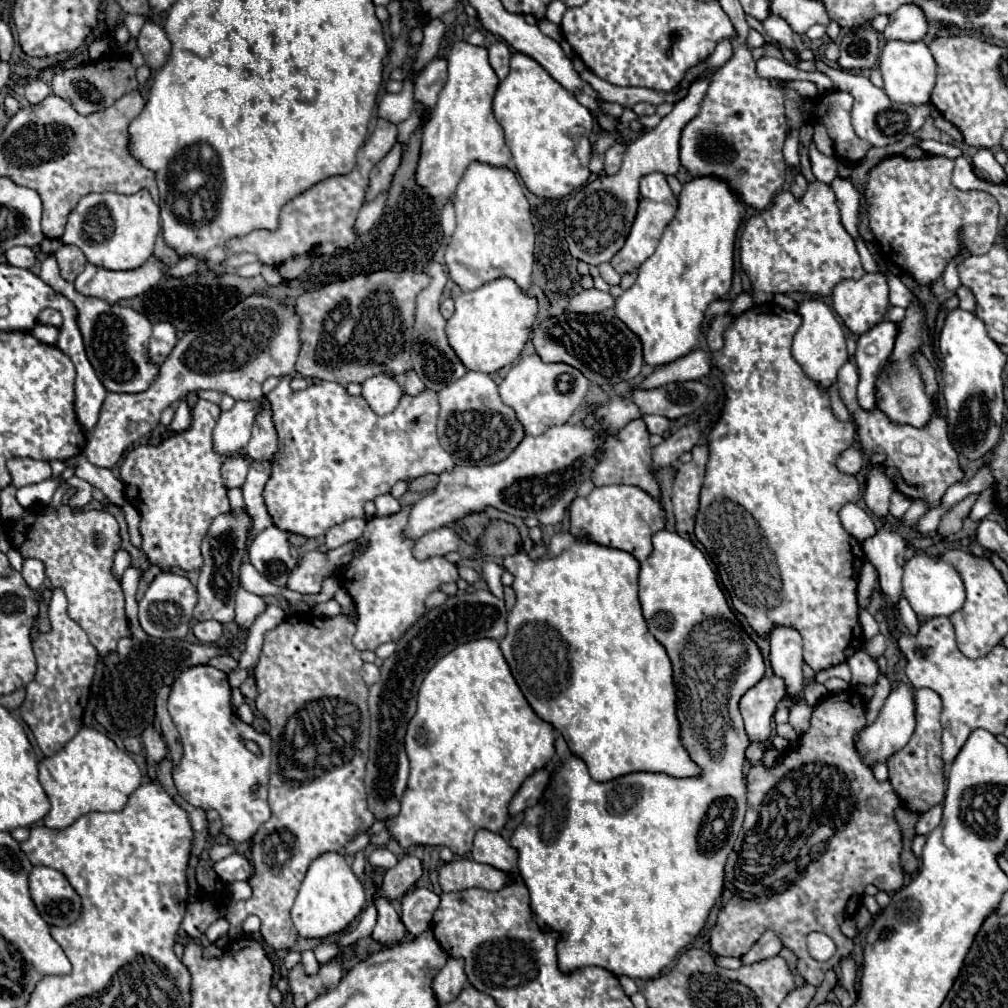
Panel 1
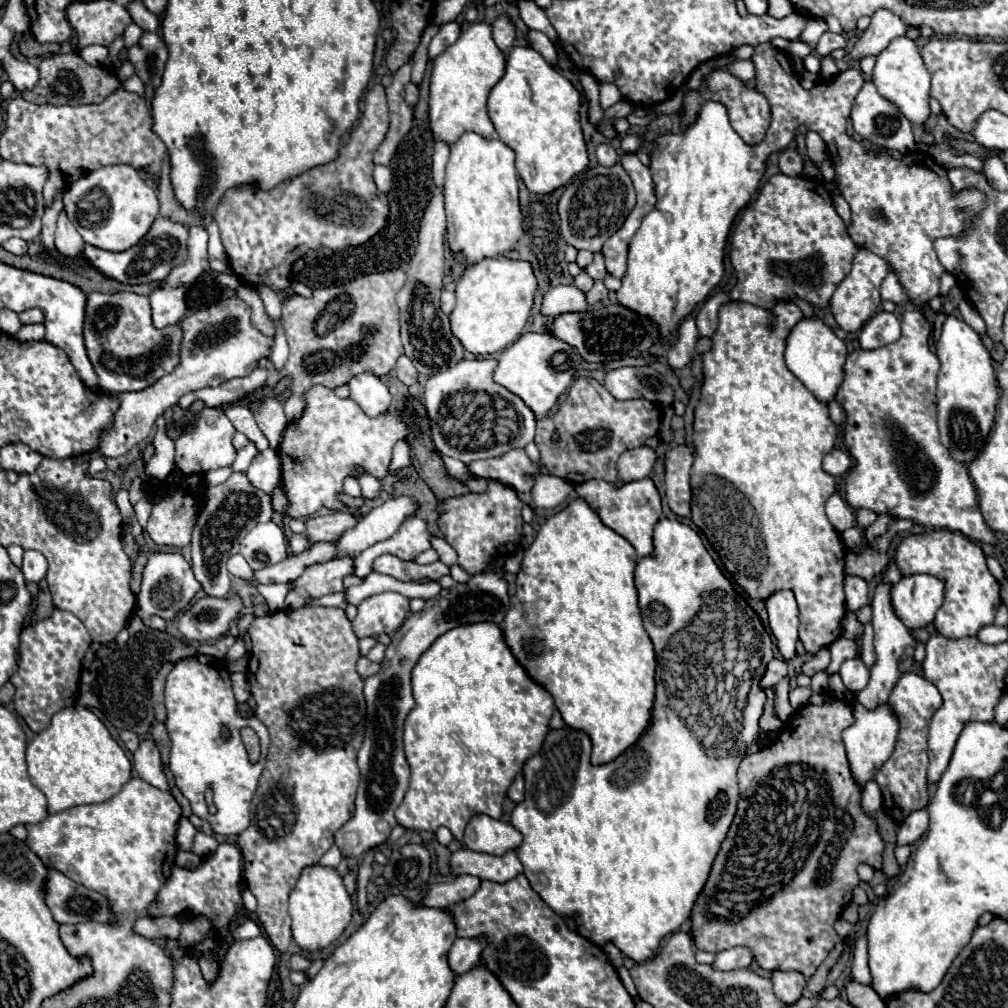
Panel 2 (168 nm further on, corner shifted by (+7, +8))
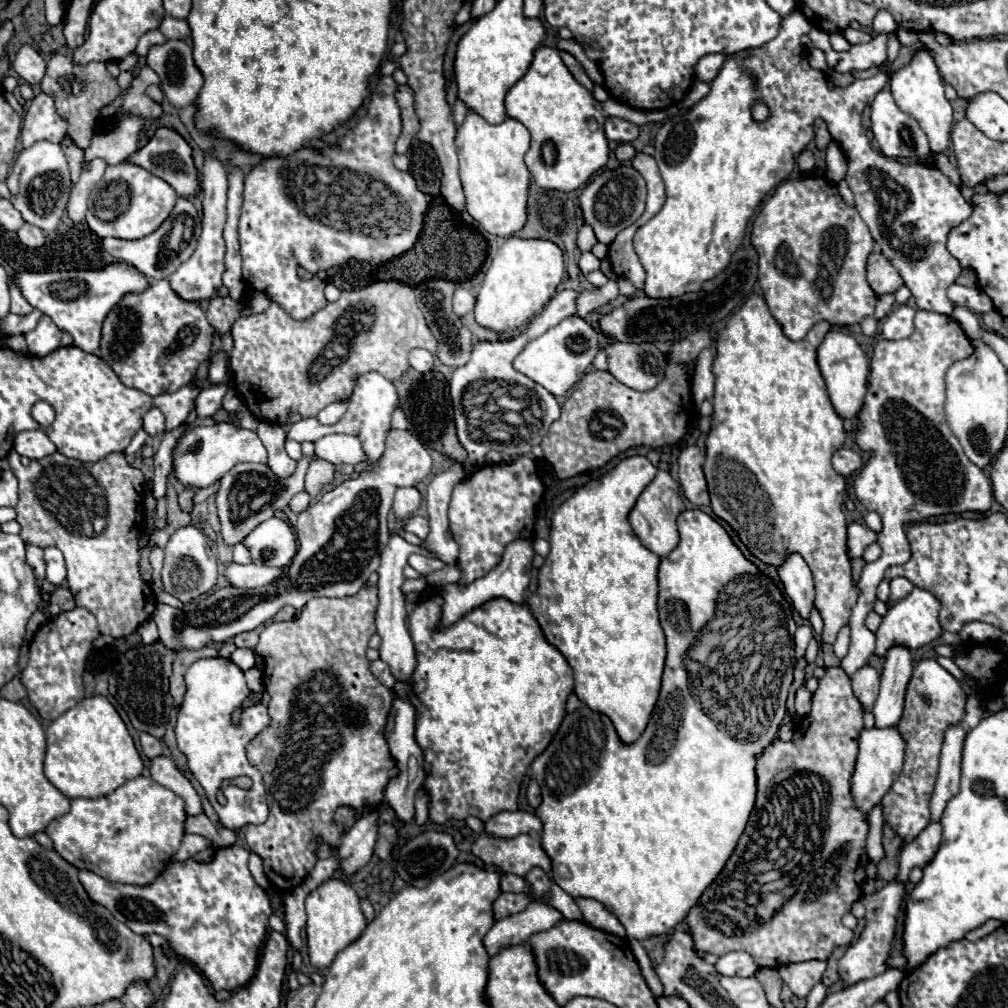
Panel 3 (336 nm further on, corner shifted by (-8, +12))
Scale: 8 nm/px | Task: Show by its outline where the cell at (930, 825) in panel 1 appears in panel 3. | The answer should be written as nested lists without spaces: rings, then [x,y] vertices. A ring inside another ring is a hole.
[[[929,823],[927,829],[909,845],[899,855],[899,879],[903,883],[909,881],[909,871],[913,867],[923,869],[937,853],[941,843],[941,825],[939,823]]]

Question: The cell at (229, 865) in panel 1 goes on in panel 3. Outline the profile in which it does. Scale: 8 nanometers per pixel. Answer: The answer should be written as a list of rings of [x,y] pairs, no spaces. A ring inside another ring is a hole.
[[[231,845],[225,849],[219,849],[215,853],[215,859],[209,863],[197,863],[195,859],[187,859],[181,863],[169,863],[161,875],[149,883],[149,885],[123,885],[123,883],[111,883],[91,871],[79,871],[79,881],[87,889],[89,897],[111,909],[115,913],[115,919],[123,921],[129,929],[135,933],[157,933],[167,939],[171,951],[183,959],[187,959],[215,991],[227,989],[233,991],[237,987],[243,987],[249,983],[249,979],[255,975],[259,953],[263,947],[263,941],[269,933],[267,919],[271,915],[271,905],[267,893],[255,883],[249,867],[247,867],[249,851],[241,845]]]

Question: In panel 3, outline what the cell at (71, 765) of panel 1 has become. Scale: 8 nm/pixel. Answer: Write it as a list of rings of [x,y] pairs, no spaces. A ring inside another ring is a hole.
[[[103,695],[85,697],[73,709],[65,711],[61,717],[51,721],[47,727],[47,755],[45,755],[45,777],[69,799],[75,797],[101,797],[115,791],[129,779],[139,777],[143,771],[143,761],[135,749],[135,743],[119,717],[117,709]]]

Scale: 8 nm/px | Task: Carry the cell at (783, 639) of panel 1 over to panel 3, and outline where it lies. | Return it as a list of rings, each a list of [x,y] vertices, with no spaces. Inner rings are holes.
[[[791,553],[783,565],[779,565],[779,575],[783,579],[785,591],[793,601],[793,607],[803,615],[809,617],[815,599],[815,587],[811,569],[807,567],[805,559],[799,553]]]

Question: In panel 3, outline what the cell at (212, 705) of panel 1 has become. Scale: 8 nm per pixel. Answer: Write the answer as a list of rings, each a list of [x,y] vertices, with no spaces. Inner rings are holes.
[[[223,657],[199,659],[185,673],[185,683],[187,683],[187,693],[185,693],[185,701],[179,709],[175,733],[177,733],[179,749],[187,757],[189,771],[193,773],[193,777],[201,783],[201,787],[209,795],[207,799],[215,807],[223,827],[237,831],[243,825],[263,823],[267,819],[267,813],[269,813],[267,801],[265,801],[263,777],[247,761],[245,747],[259,731],[263,731],[269,725],[267,709],[263,705],[261,705],[261,709],[257,709],[259,705],[253,705],[249,709],[241,709],[243,701],[249,697],[249,687],[245,683],[243,671],[231,659],[223,659]],[[235,713],[239,713],[237,723],[233,721]],[[241,775],[251,777],[253,785],[247,791],[237,789],[239,791],[239,799],[237,799],[239,807],[233,805],[233,803],[219,805],[217,799],[215,799],[217,785],[221,785],[225,779],[235,779],[235,777],[241,777]],[[245,797],[247,797],[247,803],[249,803],[247,807],[241,805],[245,801]]]

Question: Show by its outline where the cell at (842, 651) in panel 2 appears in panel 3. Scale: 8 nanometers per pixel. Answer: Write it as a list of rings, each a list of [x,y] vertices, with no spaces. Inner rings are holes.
[[[913,589],[905,599],[901,599],[899,603],[895,603],[887,615],[883,617],[875,637],[877,637],[877,643],[875,643],[875,655],[877,657],[885,657],[885,653],[893,647],[893,645],[901,645],[901,647],[907,647],[907,649],[919,649],[931,641],[935,641],[939,635],[941,635],[941,625],[937,621],[937,615],[939,615],[939,599],[935,595],[931,595],[929,591],[923,591],[923,589]]]

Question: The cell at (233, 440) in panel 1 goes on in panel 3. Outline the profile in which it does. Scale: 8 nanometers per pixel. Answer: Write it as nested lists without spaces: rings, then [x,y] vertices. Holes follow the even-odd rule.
[[[231,423],[197,425],[191,427],[173,449],[173,477],[189,489],[203,489],[219,481],[233,465],[243,461],[267,463],[267,449],[255,431],[247,431]]]

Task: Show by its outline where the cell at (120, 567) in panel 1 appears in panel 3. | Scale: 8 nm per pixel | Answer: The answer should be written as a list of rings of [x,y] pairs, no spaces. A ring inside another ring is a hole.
[[[189,383],[189,385],[181,387],[177,393],[161,393],[153,399],[153,405],[165,415],[167,431],[175,429],[189,417],[199,393],[201,393],[201,389],[193,383]]]

